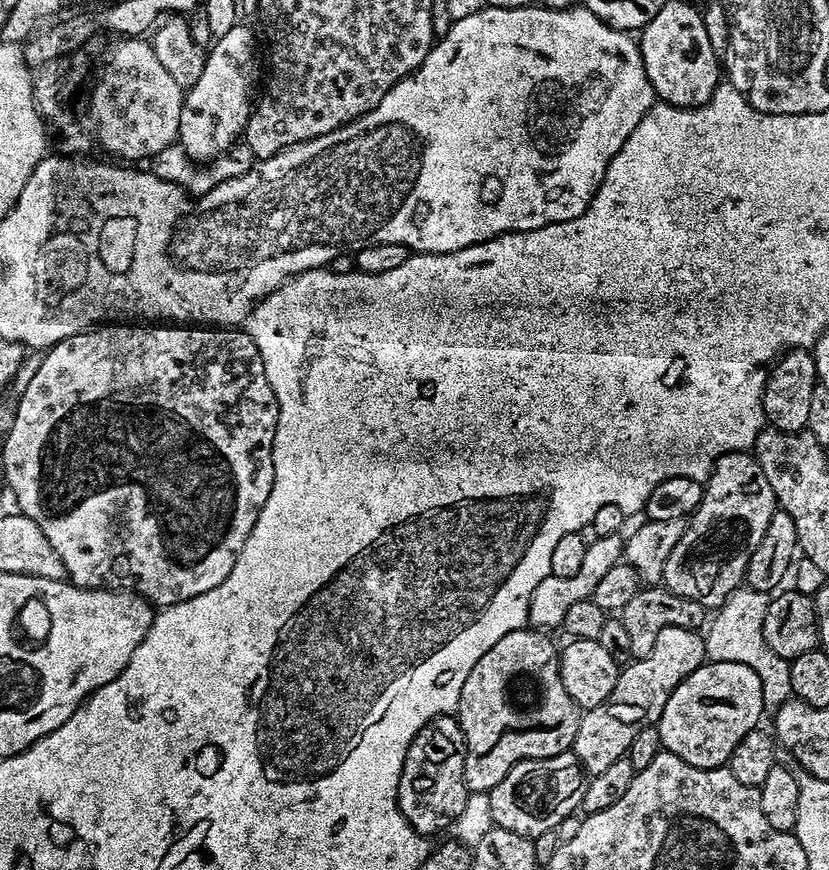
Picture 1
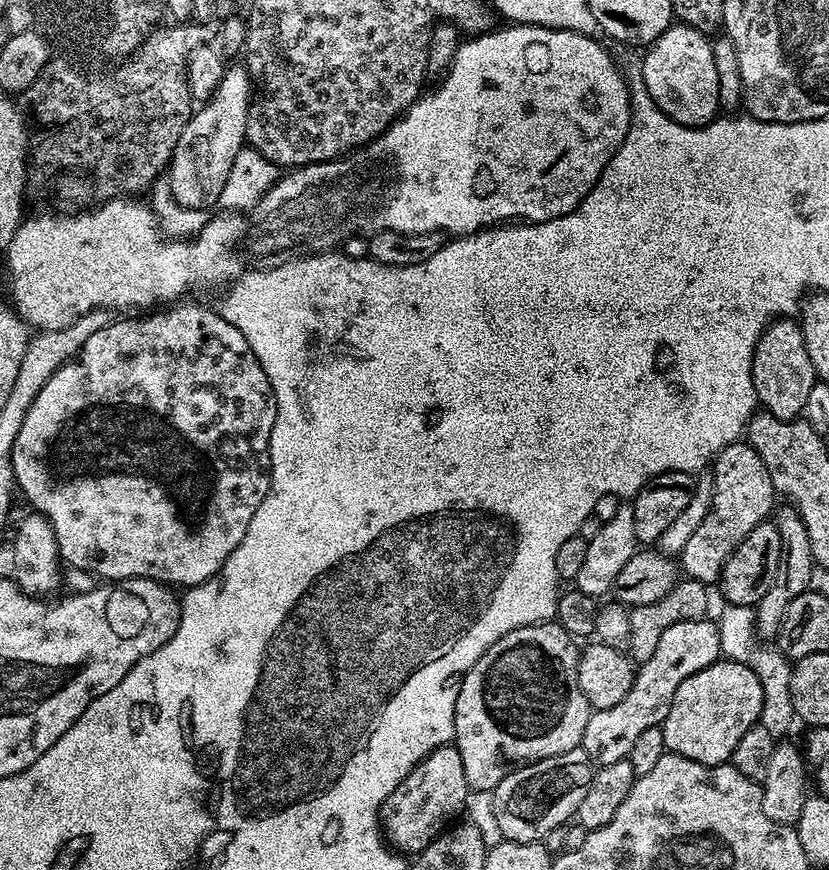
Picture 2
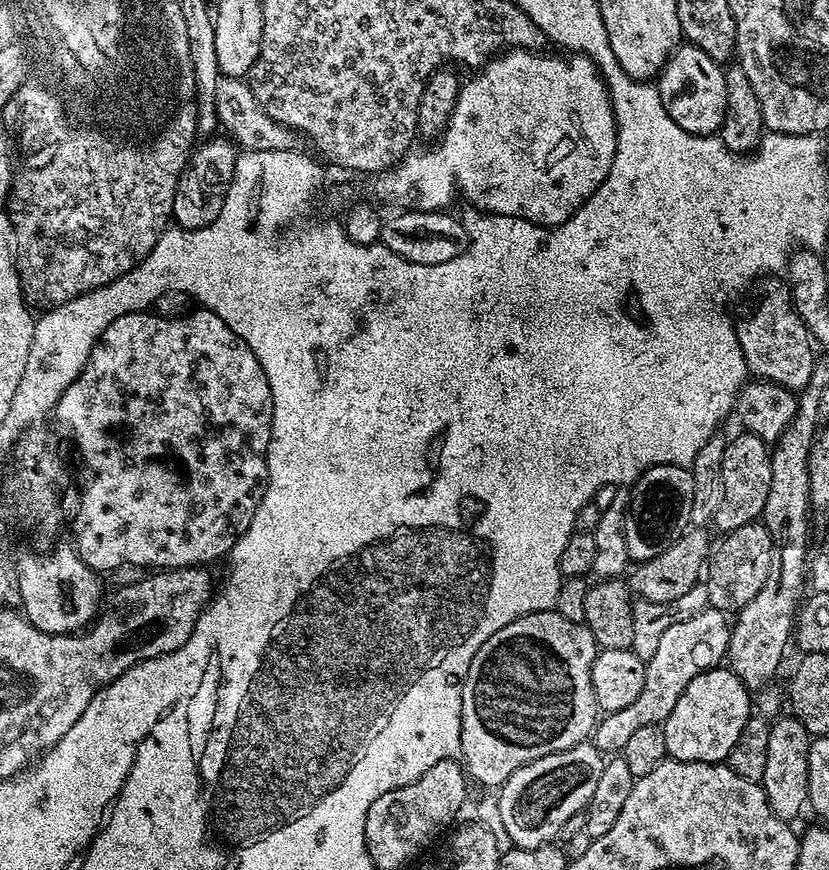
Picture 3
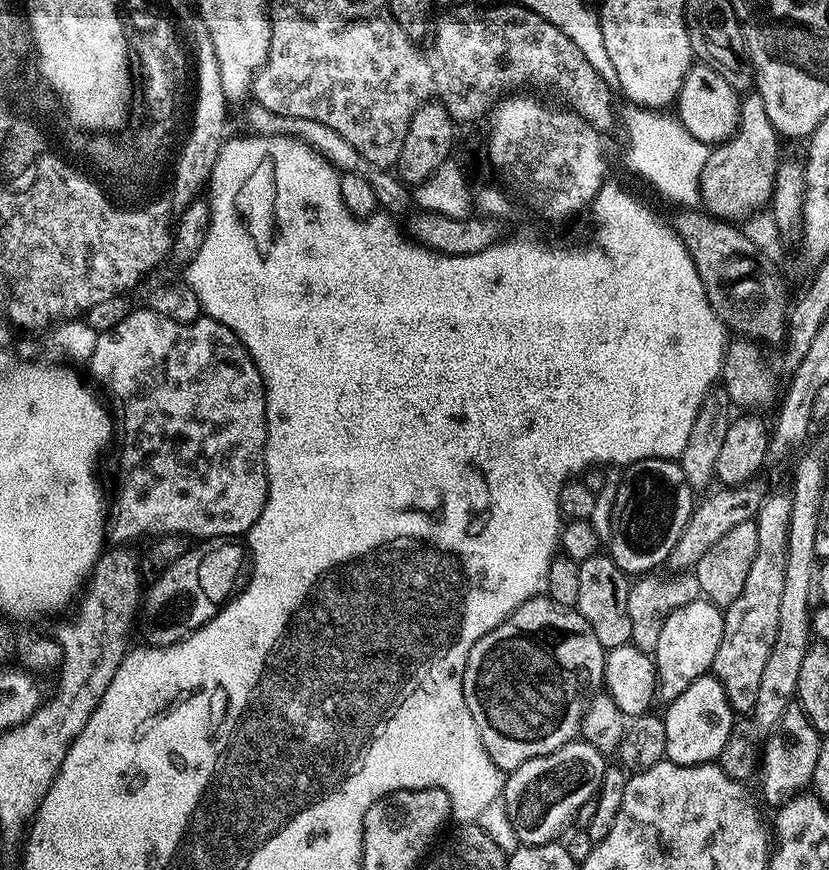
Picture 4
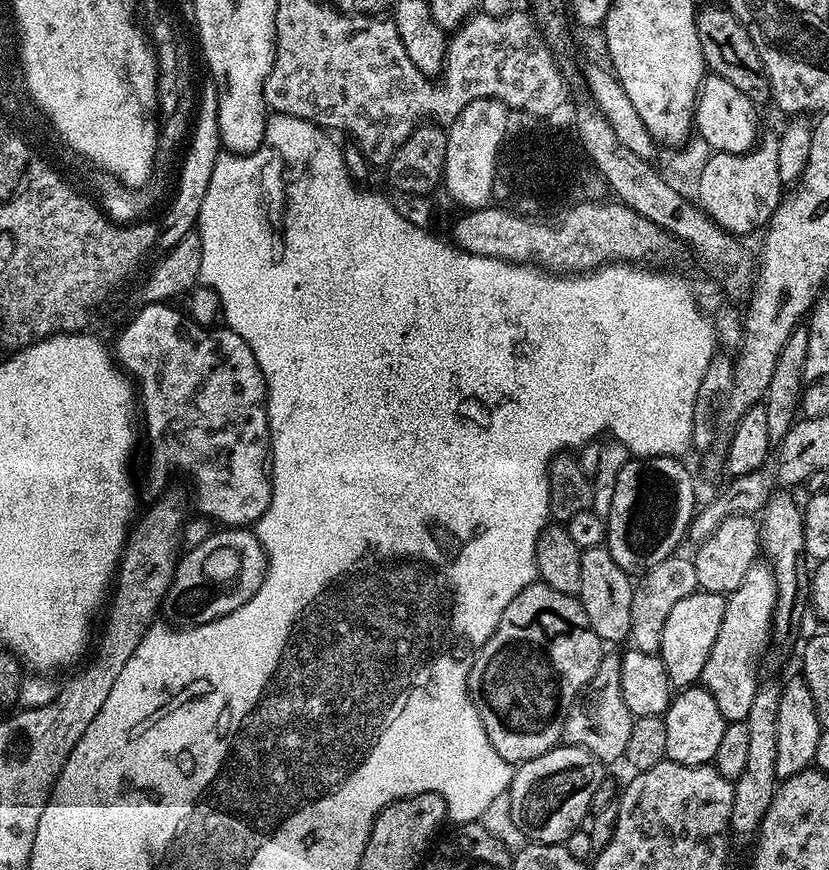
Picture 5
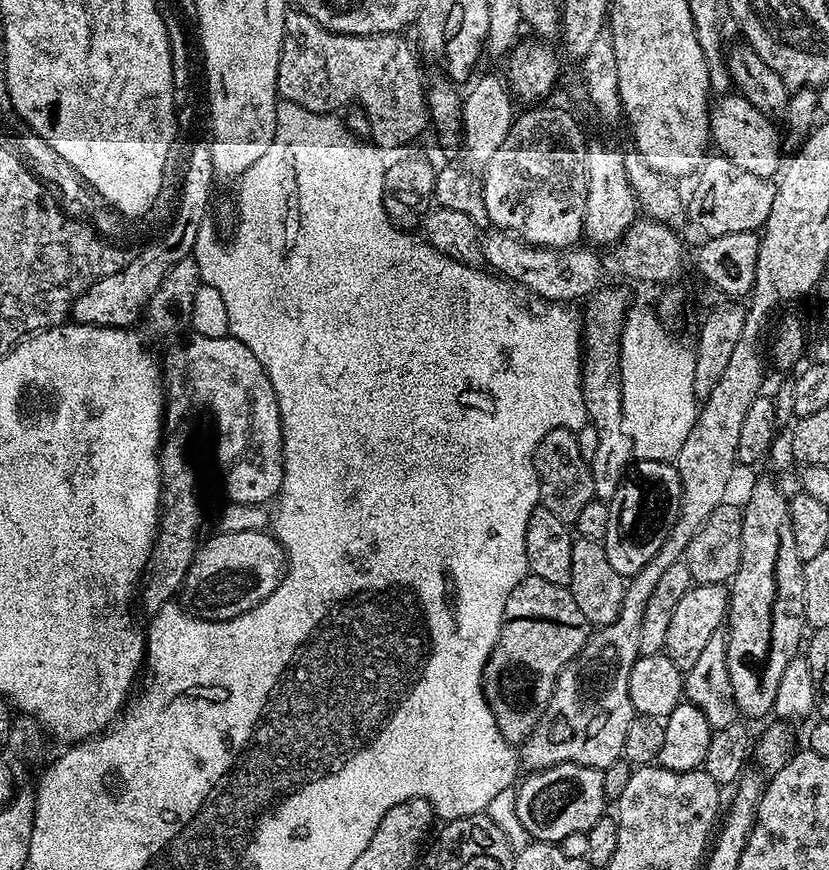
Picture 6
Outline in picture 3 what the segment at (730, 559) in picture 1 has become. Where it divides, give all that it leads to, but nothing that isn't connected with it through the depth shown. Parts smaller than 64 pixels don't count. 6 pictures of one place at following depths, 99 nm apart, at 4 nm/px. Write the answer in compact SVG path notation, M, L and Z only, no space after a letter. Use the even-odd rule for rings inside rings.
M737 431L733 440L724 445L722 454L722 490L724 501L718 506L714 517L717 533L733 532L738 526L759 521L766 506L766 494L770 494L770 448L753 432Z

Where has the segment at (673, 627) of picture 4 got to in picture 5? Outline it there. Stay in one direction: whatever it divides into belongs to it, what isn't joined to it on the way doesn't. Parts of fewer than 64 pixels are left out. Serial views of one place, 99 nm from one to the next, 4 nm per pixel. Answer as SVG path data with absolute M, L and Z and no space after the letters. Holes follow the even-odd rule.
M703 590L682 598L682 602L670 609L666 626L662 626L658 655L666 666L673 689L691 688L699 681L702 666L706 666L706 658L710 654L710 646L714 646L714 638L718 638L718 629L722 627L722 614L726 614L726 597Z

